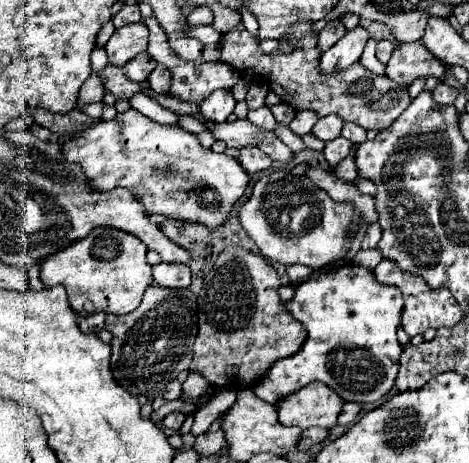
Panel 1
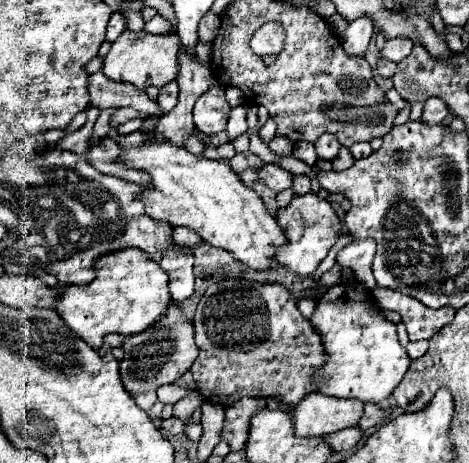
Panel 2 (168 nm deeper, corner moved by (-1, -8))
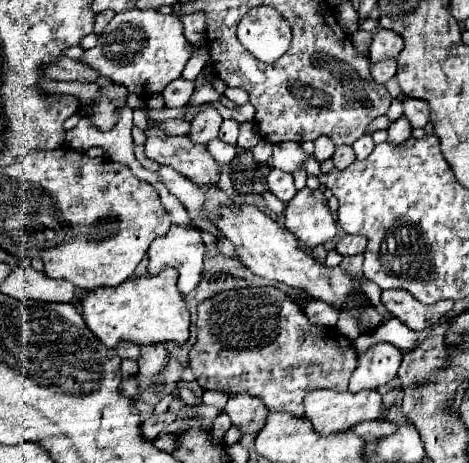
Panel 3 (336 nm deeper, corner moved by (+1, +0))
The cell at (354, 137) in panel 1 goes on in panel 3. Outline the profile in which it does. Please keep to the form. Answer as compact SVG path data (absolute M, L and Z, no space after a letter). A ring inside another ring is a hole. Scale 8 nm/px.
M360 136L354 144L352 144L352 148L354 148L354 152L356 152L356 158L358 160L364 160L364 158L368 158L370 156L370 152L374 150L374 140L372 140L372 136Z

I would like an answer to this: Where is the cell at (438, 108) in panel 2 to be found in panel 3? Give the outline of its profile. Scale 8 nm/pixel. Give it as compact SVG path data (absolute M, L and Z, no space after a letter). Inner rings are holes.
M398 94L398 100L404 104L404 116L410 120L412 128L424 128L430 120L430 108L424 100L418 98L406 98L406 94Z

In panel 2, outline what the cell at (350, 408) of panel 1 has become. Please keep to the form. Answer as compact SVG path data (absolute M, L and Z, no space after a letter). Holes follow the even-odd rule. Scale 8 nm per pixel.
M366 404L366 406L364 406L364 414L362 414L358 426L360 426L362 430L368 430L368 428L384 422L388 414L390 414L390 410L380 410L378 404Z

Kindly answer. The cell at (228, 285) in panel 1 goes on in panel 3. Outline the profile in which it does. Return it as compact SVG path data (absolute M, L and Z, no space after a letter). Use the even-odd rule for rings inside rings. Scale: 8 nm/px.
M240 288L220 292L198 306L198 340L190 350L190 370L204 390L220 390L226 394L250 394L264 400L270 412L288 412L304 416L304 396L314 390L346 390L354 372L358 354L354 344L336 332L310 324L302 308L278 288Z

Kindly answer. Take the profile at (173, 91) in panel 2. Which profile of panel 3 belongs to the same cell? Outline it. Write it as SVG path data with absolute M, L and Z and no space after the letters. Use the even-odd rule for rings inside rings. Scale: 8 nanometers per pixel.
M178 78L166 86L162 96L164 96L164 102L168 108L182 108L188 104L192 92L194 92L194 84L184 78Z

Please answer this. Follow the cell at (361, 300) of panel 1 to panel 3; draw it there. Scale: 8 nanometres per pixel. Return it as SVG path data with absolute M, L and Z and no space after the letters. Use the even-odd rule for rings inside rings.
M386 342L372 346L366 354L358 356L358 368L350 378L350 392L360 392L366 388L376 388L390 382L400 368L402 352Z

